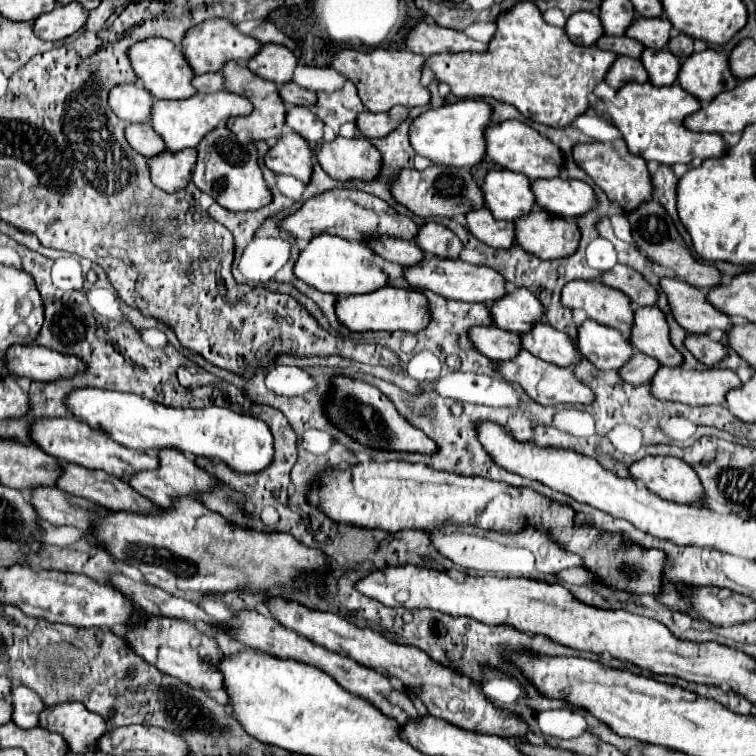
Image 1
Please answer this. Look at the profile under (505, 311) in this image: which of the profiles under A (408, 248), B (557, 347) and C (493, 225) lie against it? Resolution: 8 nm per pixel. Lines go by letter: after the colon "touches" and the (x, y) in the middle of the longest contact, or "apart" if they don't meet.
A: apart
B: touches (532, 328)
C: apart

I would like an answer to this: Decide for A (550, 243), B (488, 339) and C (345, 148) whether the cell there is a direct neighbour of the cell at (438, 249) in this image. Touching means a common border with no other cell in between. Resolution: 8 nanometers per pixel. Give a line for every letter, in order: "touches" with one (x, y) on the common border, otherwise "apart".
A: apart
B: apart
C: apart

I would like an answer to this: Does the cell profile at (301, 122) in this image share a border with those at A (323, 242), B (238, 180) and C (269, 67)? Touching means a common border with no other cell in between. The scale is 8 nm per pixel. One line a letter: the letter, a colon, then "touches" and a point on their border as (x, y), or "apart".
A: apart
B: apart
C: apart

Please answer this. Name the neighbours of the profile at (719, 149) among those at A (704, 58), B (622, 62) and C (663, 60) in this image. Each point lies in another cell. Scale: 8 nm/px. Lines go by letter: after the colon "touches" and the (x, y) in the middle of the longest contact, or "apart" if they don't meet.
A: touches (689, 93)
B: touches (633, 81)
C: touches (661, 86)

